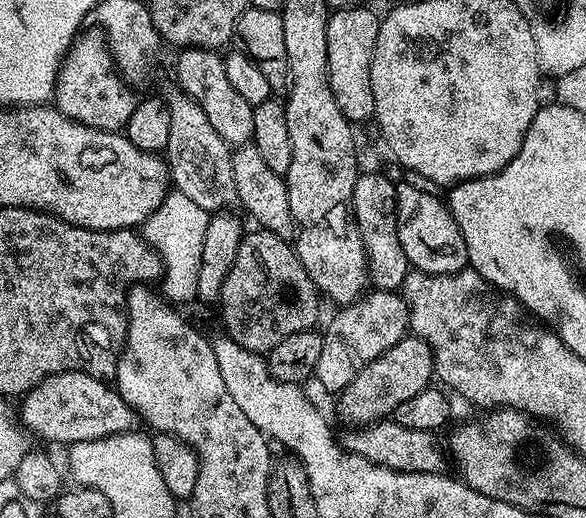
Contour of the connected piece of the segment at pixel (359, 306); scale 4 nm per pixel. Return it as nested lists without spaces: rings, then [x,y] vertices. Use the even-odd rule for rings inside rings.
[[[395,290],[368,291],[352,304],[342,305],[338,311],[328,322],[327,332],[322,333],[323,345],[314,374],[320,386],[332,394],[342,392],[366,364],[385,354],[385,350],[397,346],[397,342],[401,342],[409,332],[407,304]]]

